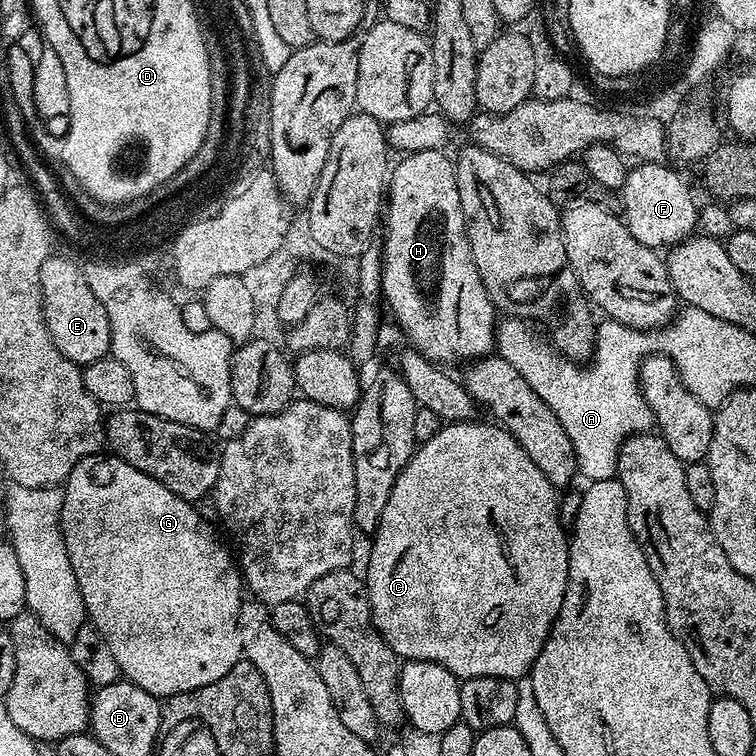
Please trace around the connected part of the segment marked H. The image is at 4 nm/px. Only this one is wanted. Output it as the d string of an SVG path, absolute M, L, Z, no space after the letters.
M430 149L430 150L422 150L421 152L410 152L407 153L403 158L397 159L400 160L395 161L394 167L390 172L390 179L386 185L386 211L382 216L382 236L384 232L384 240L382 239L382 251L384 253L384 282L382 285L382 296L386 301L387 308L387 300L388 300L388 308L392 311L393 316L396 318L397 322L400 323L400 328L402 331L408 335L407 343L411 345L411 347L415 348L417 352L421 352L421 354L426 357L428 360L431 360L433 364L437 366L449 366L448 364L456 364L459 360L464 360L463 362L471 362L474 360L480 360L483 356L489 355L496 347L496 329L498 327L498 310L492 305L492 299L490 298L490 294L486 292L486 286L482 286L482 278L478 278L478 270L474 266L474 258L472 257L472 251L470 250L470 242L468 241L468 235L466 234L466 226L464 225L464 215L462 214L462 202L458 198L458 182L456 181L456 165L453 163L451 159L448 160L445 153L438 149Z

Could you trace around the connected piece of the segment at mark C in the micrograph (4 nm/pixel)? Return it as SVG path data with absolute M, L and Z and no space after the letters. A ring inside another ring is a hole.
M445 423L438 434L423 441L413 452L410 462L406 462L402 474L398 474L398 482L394 482L394 490L390 490L390 502L386 502L386 510L382 510L382 518L371 537L373 540L372 549L368 552L366 587L373 624L401 661L434 662L439 667L450 670L453 677L464 680L475 676L497 676L517 681L531 673L532 663L538 658L558 618L558 610L562 610L562 598L566 594L568 581L568 536L560 524L557 489L552 487L546 474L542 474L542 470L538 470L538 466L530 462L530 454L526 454L526 450L522 450L515 438L499 424L480 423Z

